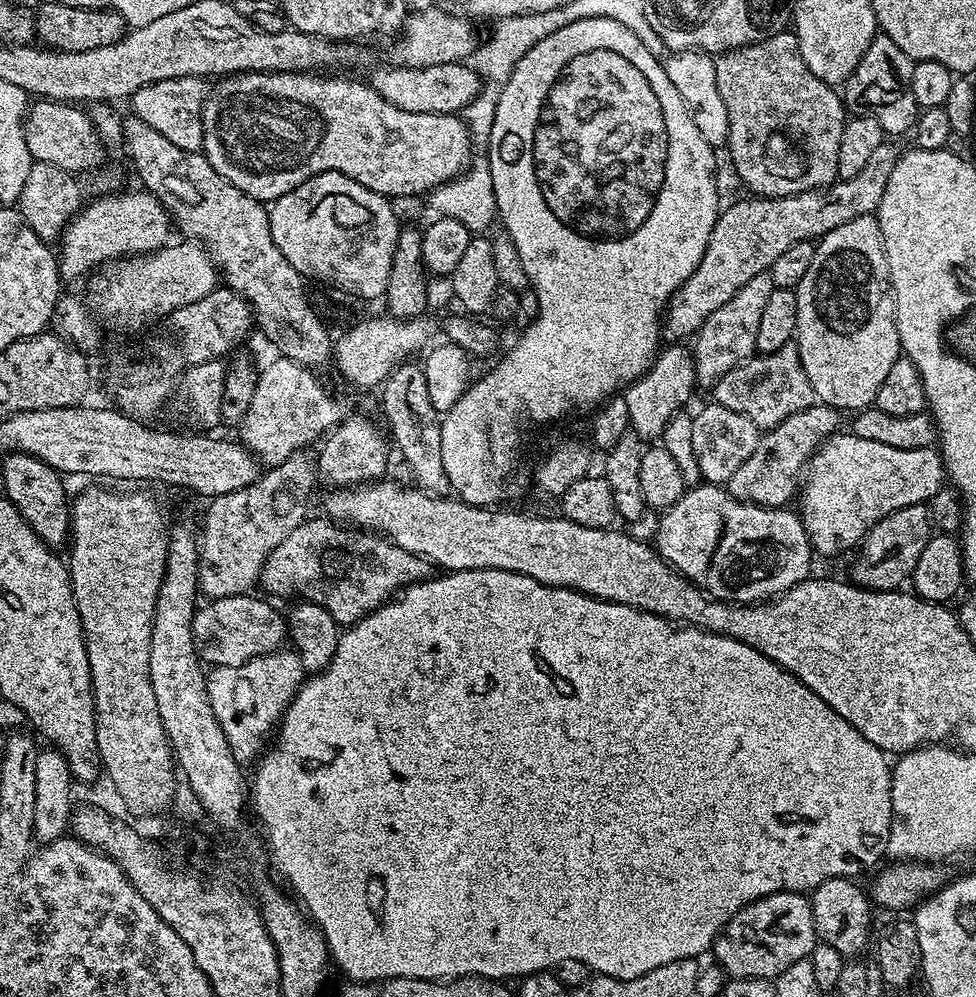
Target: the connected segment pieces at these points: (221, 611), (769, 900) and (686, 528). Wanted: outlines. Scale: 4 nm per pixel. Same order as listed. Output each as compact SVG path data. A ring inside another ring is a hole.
M256 594L209 599L205 608L197 607L192 629L196 652L205 665L242 666L242 662L277 651L283 645L280 643L285 643L286 620L282 612L252 595Z
M775 892L769 896L758 898L747 904L730 922L724 930L717 934L714 945L716 960L724 964L724 968L732 978L758 978L775 981L782 970L794 966L794 962L802 962L809 959L817 943L816 931L814 930L814 914L812 913L811 899L802 892Z
M701 482L695 486L689 487L685 491L682 498L678 498L678 502L674 502L674 506L663 509L660 525L656 528L656 540L654 539L654 547L660 553L661 558L667 564L677 568L691 584L701 588L703 592L708 593L714 600L723 600L729 604L755 604L757 602L767 602L780 595L781 592L789 592L795 584L800 584L809 579L812 568L812 559L814 553L812 543L808 540L808 535L804 529L804 523L800 521L799 515L795 511L788 512L787 507L782 508L761 508L759 504L742 504L739 500L734 499L729 494L727 487Z

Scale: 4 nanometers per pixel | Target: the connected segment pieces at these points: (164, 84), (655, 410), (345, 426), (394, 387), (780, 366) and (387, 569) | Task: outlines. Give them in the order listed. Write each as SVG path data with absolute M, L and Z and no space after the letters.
M198 76L155 80L153 84L142 86L131 96L131 115L142 118L146 126L154 126L154 130L158 130L158 134L163 134L169 142L174 142L174 146L199 152L204 146L204 131L200 121L206 95L204 84L205 81Z
M668 346L657 355L644 375L623 389L626 410L630 410L630 428L641 441L656 442L663 437L670 418L685 407L697 387L696 362L691 351L684 346Z
M352 416L341 419L340 423L323 437L319 445L318 476L328 486L347 488L353 484L367 484L381 479L388 468L388 446L390 440L385 429L367 420L364 416Z
M405 362L393 369L384 381L382 408L388 420L388 430L393 443L406 462L414 480L421 491L433 494L446 494L451 491L445 467L442 464L441 415L433 408L427 391L426 376L421 365Z
M795 343L782 346L782 350L753 355L752 359L737 364L735 368L722 374L722 378L718 378L716 384L711 385L710 392L715 403L726 406L726 410L738 410L738 414L746 414L746 418L750 418L750 422L754 422L754 426L761 430L778 426L786 422L790 414L798 414L817 403L814 390L810 386L810 378L806 378L806 370L802 370L802 358Z
M305 518L266 558L264 568L260 571L259 583L264 584L268 592L276 596L296 596L301 601L322 606L330 618L334 618L341 626L357 624L363 616L369 616L375 608L381 608L409 584L419 584L421 580L433 575L433 565L421 556L410 554L410 550L402 550L393 540L377 534L372 530L357 530L352 526L327 518L312 520Z

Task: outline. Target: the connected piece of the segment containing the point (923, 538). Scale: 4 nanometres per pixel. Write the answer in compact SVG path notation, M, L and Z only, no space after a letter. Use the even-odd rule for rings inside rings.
M925 504L903 507L884 516L861 541L852 568L853 583L875 591L895 591L911 577L926 542L934 534L931 512Z

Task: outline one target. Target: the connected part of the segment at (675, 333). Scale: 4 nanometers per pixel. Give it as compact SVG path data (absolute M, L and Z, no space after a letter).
M892 138L885 139L878 150L874 150L874 155L870 162L866 162L866 167L854 174L854 178L845 180L837 179L836 183L828 185L827 188L815 188L809 192L799 192L793 196L770 196L767 198L747 198L748 200L736 200L732 205L725 207L714 222L714 230L710 230L710 242L706 242L706 254L702 254L702 262L682 282L682 286L668 299L668 306L664 309L662 317L662 336L668 342L684 342L684 339L695 337L706 318L718 310L718 306L726 306L750 278L758 274L768 272L772 267L774 258L779 258L789 246L794 246L794 242L803 240L819 241L821 236L825 236L830 230L850 222L854 218L871 216L879 213L882 194L886 194L886 182L890 182L890 174L894 174L894 166L902 155L902 148L899 148L897 141Z

